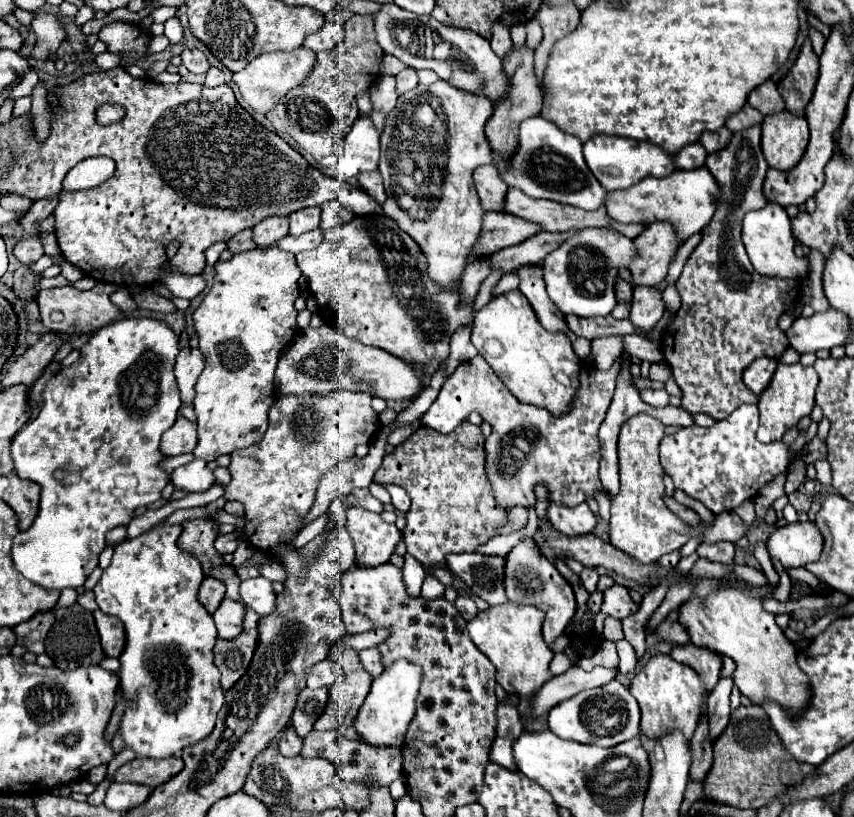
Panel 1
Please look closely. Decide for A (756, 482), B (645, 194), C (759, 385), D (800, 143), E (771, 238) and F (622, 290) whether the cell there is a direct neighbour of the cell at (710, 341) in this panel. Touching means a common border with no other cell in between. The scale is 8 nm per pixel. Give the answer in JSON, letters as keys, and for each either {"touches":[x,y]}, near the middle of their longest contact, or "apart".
{"A":{"touches":[736,408]},"B":{"touches":[717,194]},"C":{"touches":[748,366]},"D":{"touches":[761,149]},"E":{"touches":[748,254]},"F":"apart"}

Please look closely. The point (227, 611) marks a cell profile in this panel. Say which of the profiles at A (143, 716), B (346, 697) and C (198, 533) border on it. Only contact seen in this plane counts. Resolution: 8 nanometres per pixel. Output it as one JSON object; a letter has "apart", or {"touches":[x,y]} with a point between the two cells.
{"A":{"touches":[215,626]},"B":"apart","C":"apart"}

